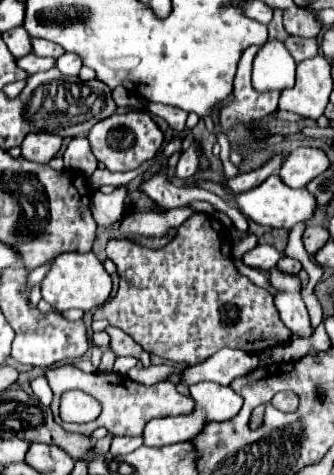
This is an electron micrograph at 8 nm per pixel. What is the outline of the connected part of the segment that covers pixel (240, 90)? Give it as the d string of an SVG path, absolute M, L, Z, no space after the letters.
M250 46L244 50L242 60L238 64L236 80L234 80L234 102L220 110L220 124L222 130L230 130L236 122L250 122L264 118L266 114L274 112L278 108L278 96L280 92L254 92L250 84L250 72L252 72L252 60L256 56L260 46Z

